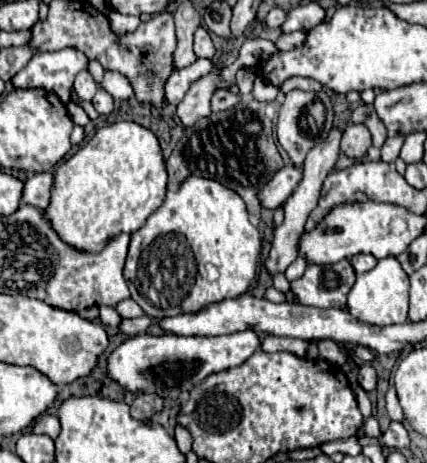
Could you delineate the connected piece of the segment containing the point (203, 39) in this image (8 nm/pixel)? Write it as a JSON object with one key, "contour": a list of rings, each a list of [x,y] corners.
{"contour":[[[198,28],[196,34],[194,34],[194,54],[198,58],[208,58],[208,60],[212,60],[214,54],[216,54],[214,44],[212,44],[210,34],[208,34],[206,28]]]}

